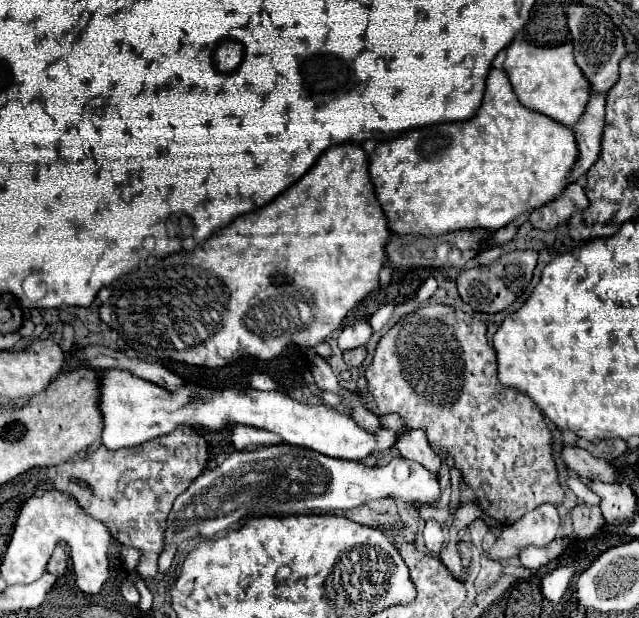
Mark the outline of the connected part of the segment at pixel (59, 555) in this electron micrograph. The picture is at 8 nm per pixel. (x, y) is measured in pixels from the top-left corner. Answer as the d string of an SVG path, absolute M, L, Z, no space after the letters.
M57 546L57 548L53 550L53 556L51 556L49 564L47 564L47 570L49 570L51 574L55 574L55 576L63 576L63 574L67 572L67 568L69 568L69 562L71 562L71 558L69 558L67 552L63 550L63 546Z

